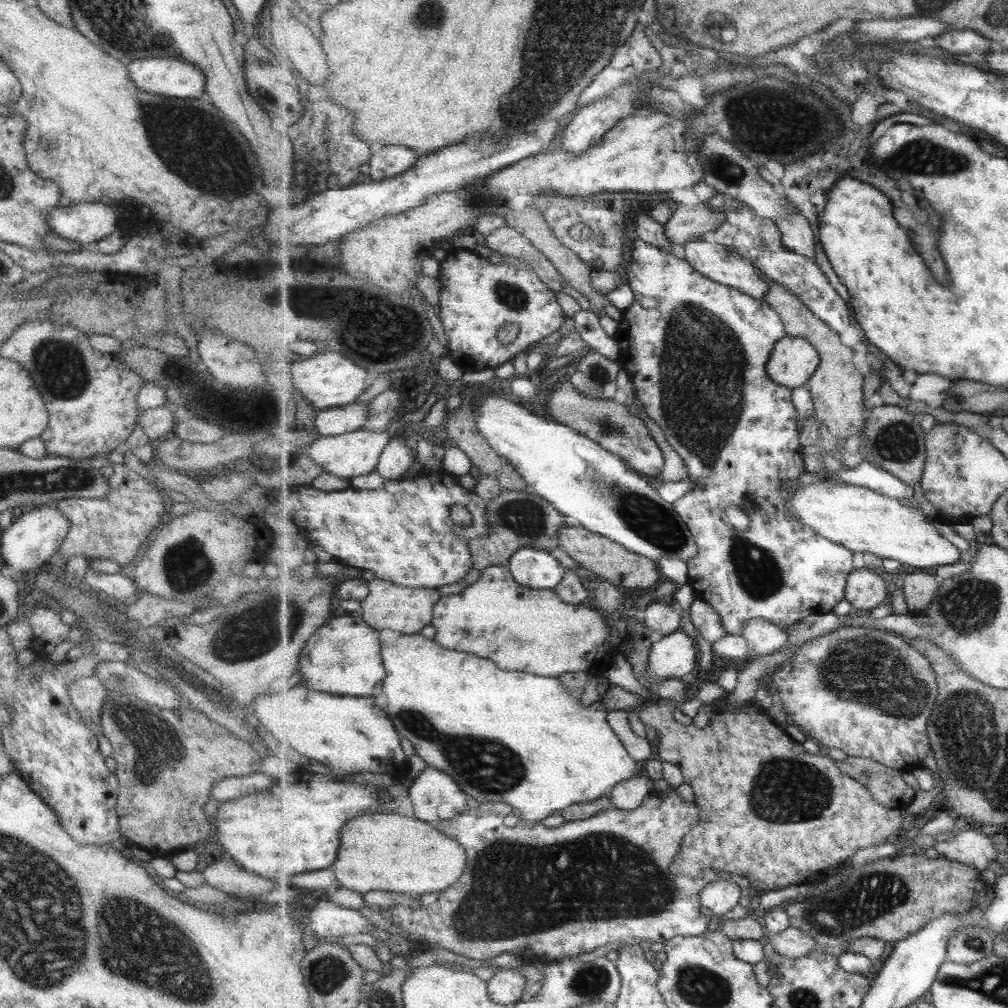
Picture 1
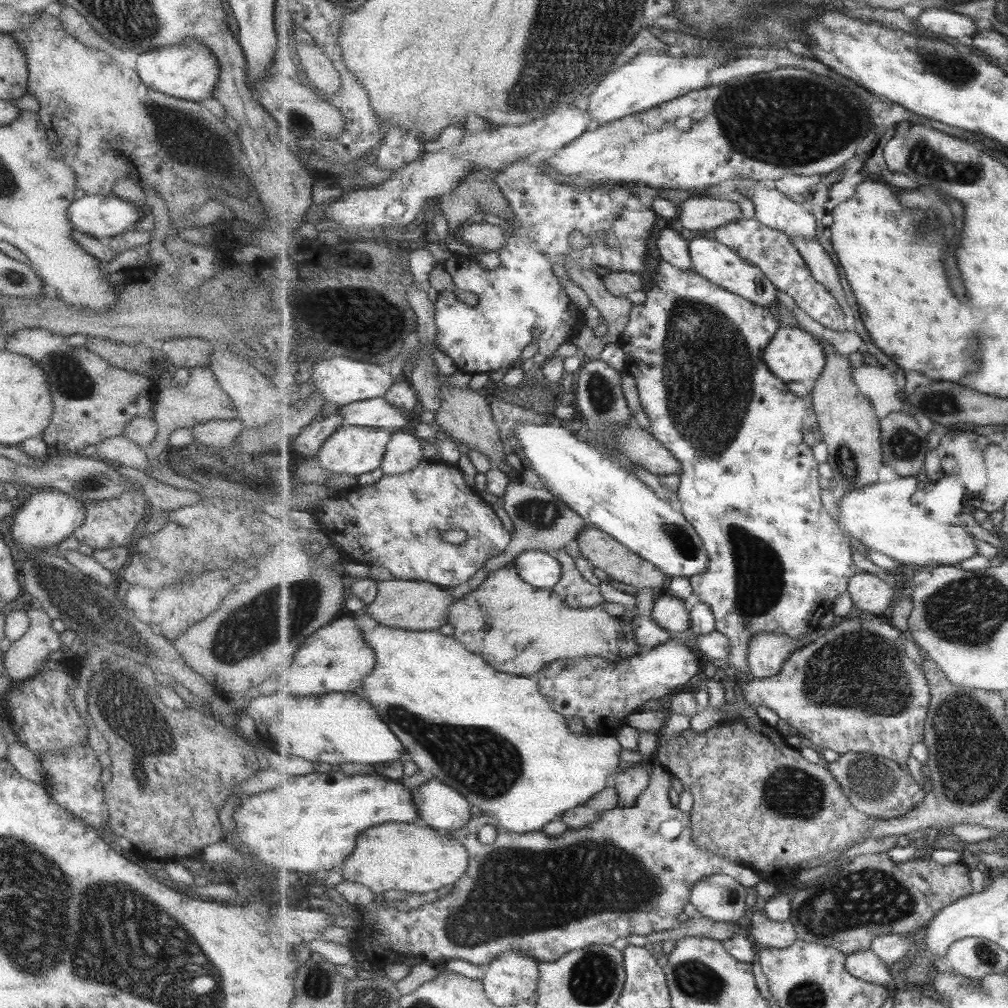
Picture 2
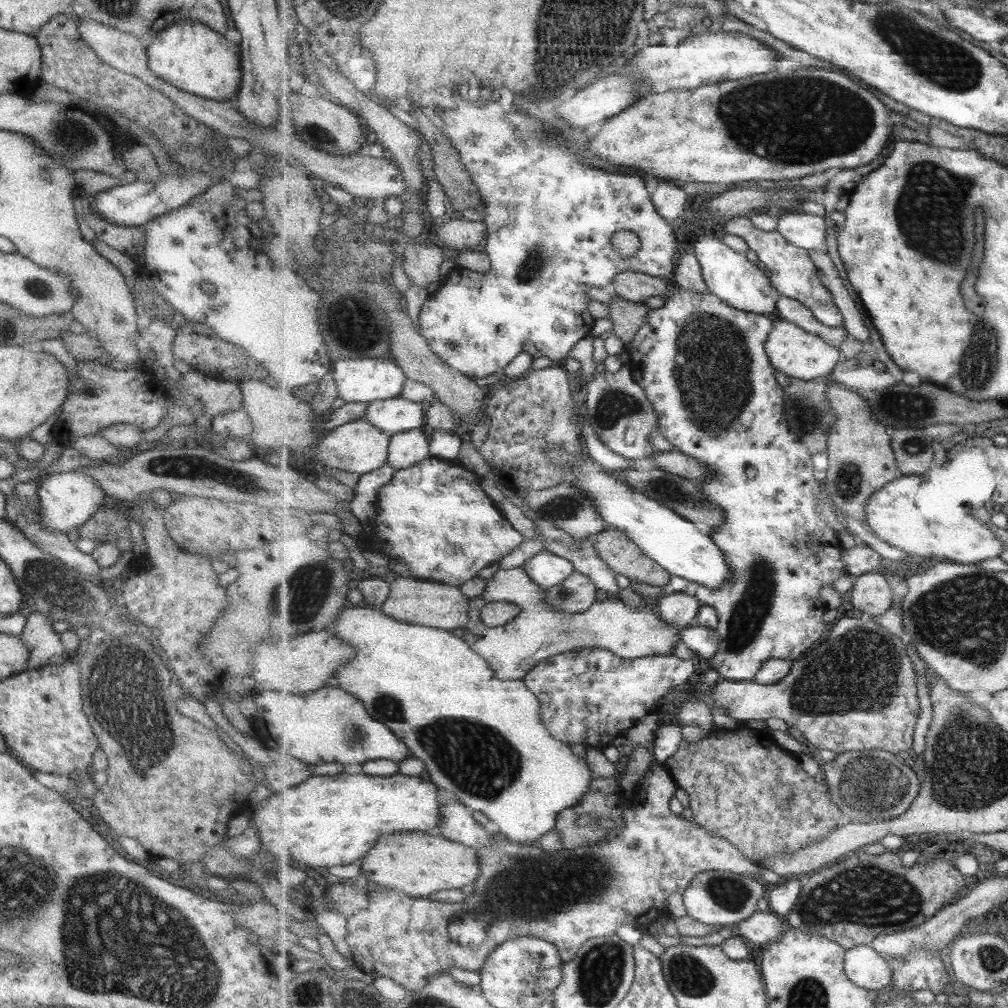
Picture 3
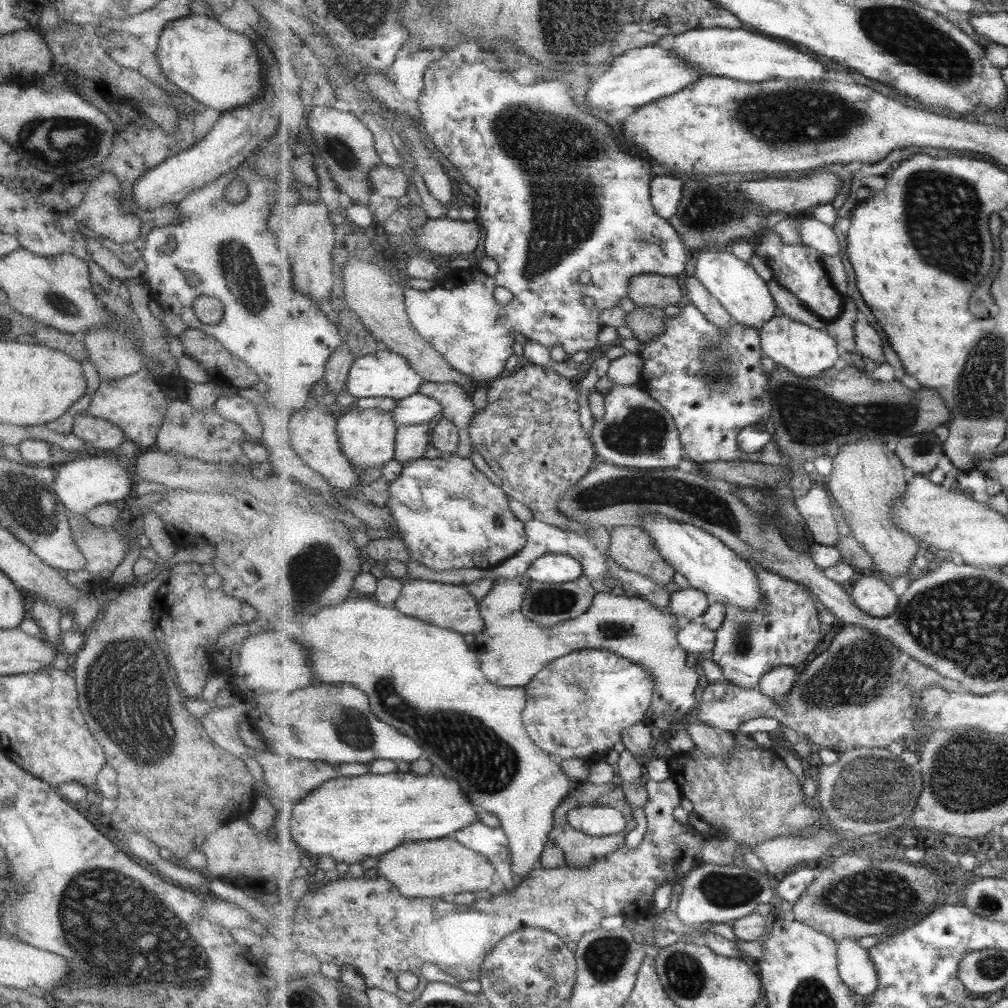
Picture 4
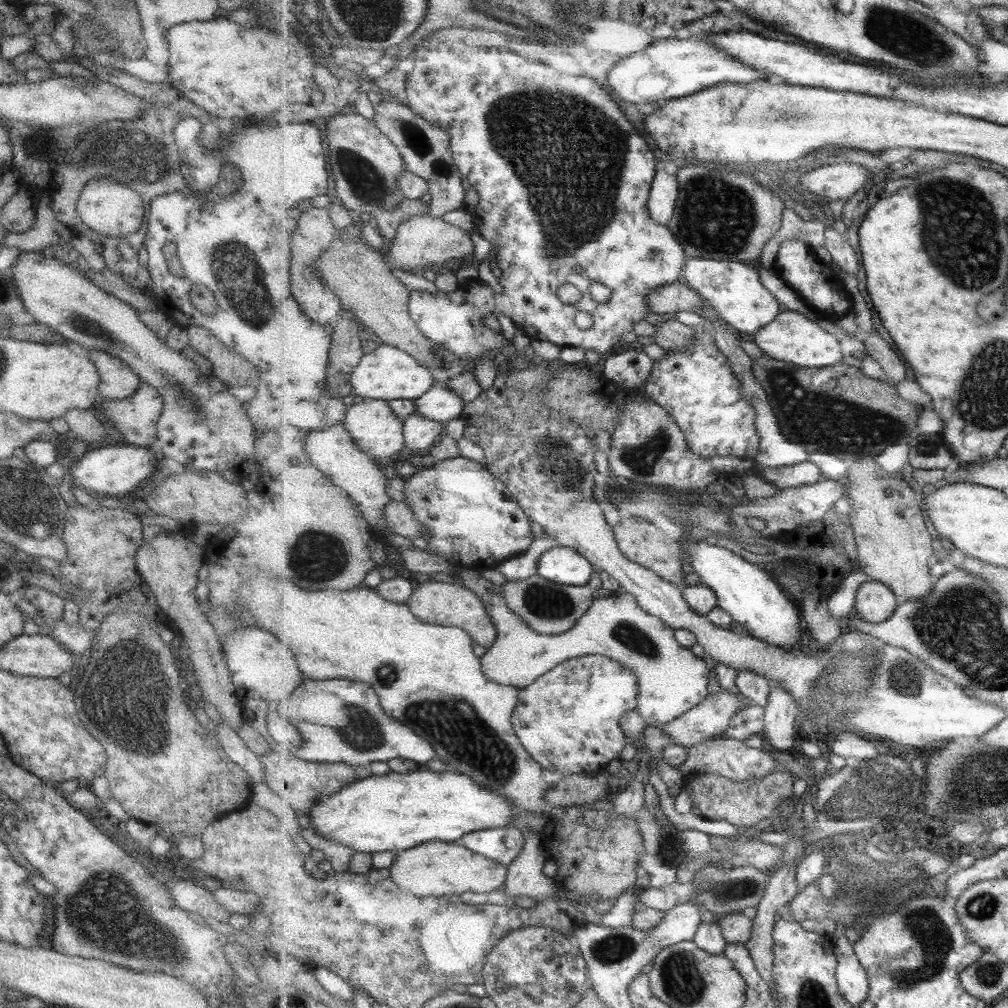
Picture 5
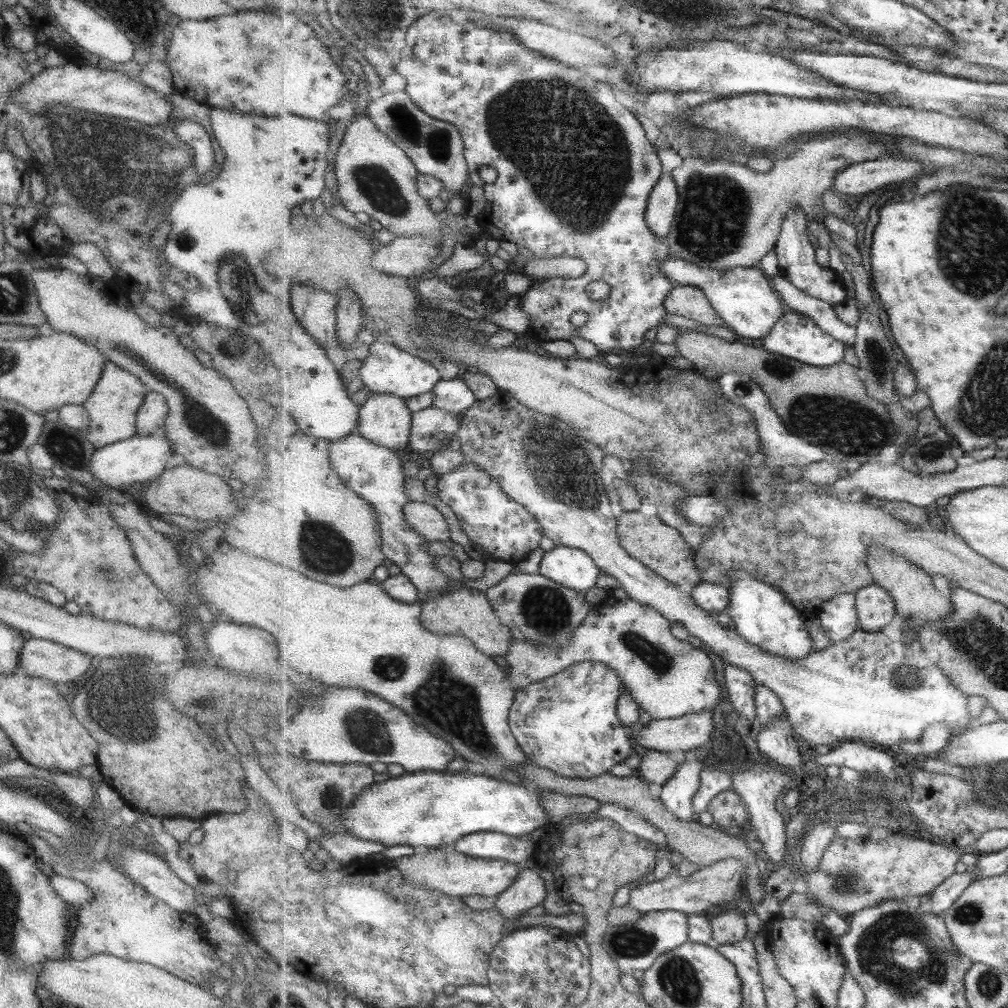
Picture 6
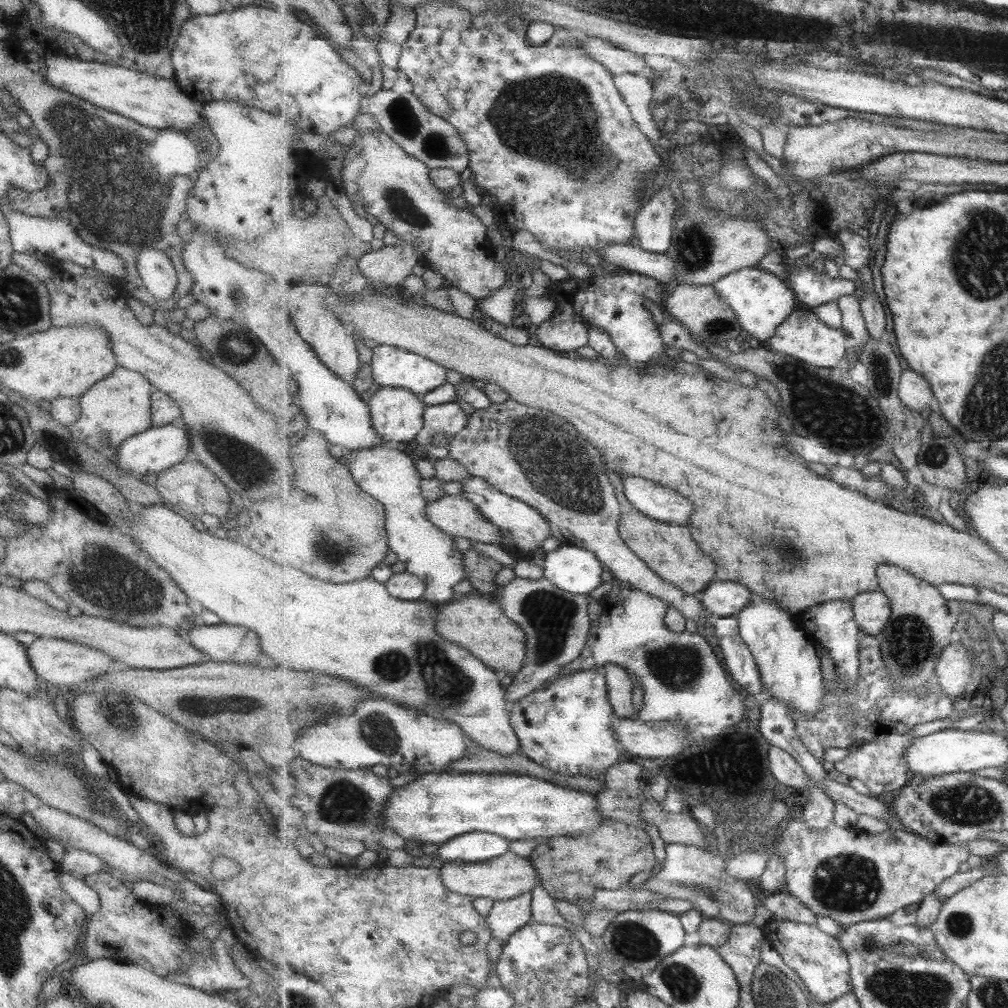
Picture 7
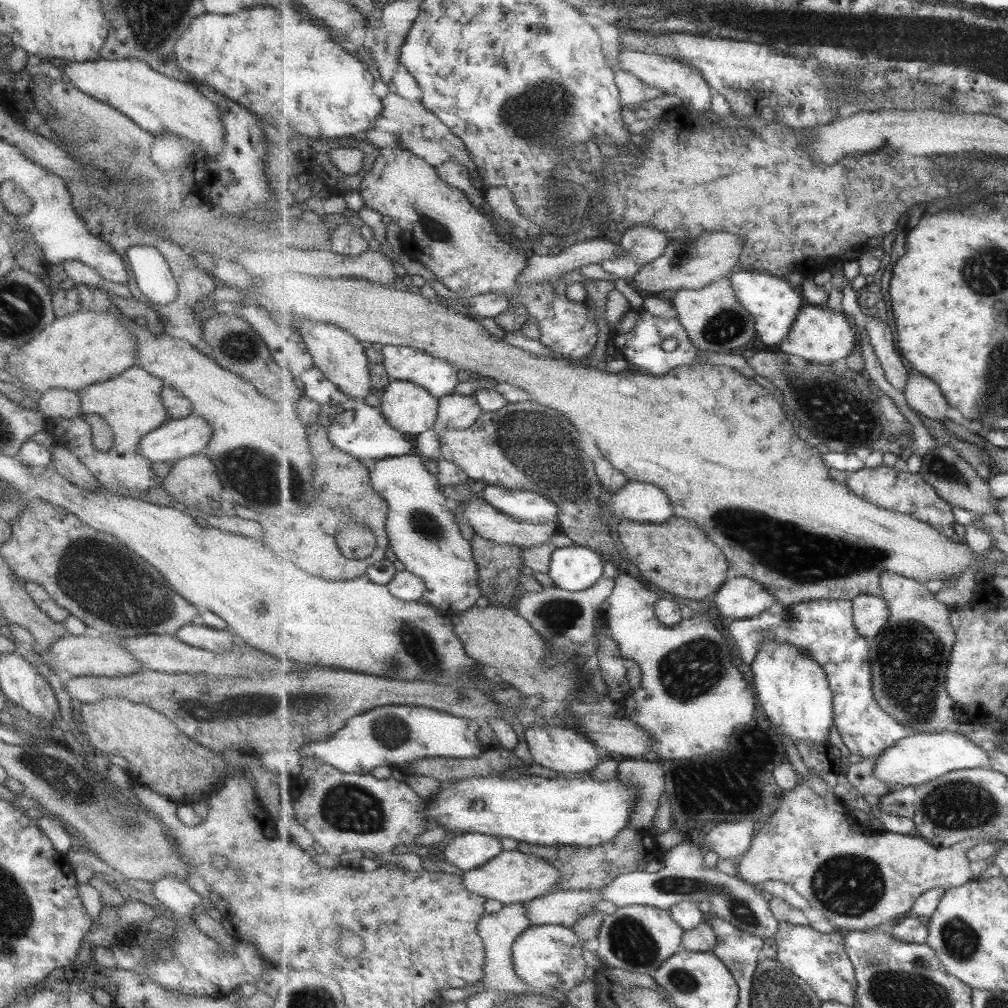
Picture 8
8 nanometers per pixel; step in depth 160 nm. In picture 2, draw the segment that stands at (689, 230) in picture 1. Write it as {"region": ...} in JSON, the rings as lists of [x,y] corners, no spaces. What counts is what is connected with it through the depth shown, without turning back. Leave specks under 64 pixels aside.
{"region":[[[695,196],[680,207],[680,224],[687,230],[716,230],[741,219],[741,205],[730,200]]]}

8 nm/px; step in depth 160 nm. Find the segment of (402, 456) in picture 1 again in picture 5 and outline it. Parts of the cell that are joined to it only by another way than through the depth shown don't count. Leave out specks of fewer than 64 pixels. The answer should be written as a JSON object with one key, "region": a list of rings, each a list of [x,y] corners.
{"region":[[[413,414],[404,424],[406,446],[421,453],[428,452],[433,445],[439,442],[446,427],[446,424],[417,414]]]}

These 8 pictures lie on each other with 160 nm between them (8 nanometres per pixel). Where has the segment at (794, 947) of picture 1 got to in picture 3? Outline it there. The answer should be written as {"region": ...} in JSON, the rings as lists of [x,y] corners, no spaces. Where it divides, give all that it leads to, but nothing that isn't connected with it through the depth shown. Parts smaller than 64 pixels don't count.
{"region":[[[758,911],[748,920],[738,924],[738,932],[746,941],[763,947],[783,939],[787,926],[787,920],[774,912]]]}

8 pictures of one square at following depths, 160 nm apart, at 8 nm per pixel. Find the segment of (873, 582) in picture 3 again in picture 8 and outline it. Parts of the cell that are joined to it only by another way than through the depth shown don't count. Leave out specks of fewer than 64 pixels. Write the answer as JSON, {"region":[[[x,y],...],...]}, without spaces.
{"region":[[[860,594],[854,598],[854,621],[864,637],[876,637],[890,621],[891,609],[882,596]]]}

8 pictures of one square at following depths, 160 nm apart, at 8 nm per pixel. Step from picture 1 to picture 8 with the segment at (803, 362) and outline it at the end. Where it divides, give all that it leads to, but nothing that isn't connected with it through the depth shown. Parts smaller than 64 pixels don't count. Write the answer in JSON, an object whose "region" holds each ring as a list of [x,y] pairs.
{"region":[[[807,305],[803,307],[791,327],[790,333],[779,343],[779,350],[807,358],[809,362],[833,364],[841,358],[847,358],[855,344],[858,344],[853,322],[844,313],[837,314],[827,306]]]}

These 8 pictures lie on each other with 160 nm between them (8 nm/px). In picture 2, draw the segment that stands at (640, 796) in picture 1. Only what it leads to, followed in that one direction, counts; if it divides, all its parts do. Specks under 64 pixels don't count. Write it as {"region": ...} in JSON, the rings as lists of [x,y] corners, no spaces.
{"region":[[[638,764],[622,769],[619,772],[619,777],[615,780],[620,806],[637,806],[638,798],[649,788],[650,777],[649,772],[639,767]]]}

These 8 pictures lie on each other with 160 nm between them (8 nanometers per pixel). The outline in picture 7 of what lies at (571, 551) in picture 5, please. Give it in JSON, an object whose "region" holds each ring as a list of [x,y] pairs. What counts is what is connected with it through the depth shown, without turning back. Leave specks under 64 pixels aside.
{"region":[[[568,545],[546,553],[543,564],[543,576],[573,594],[597,590],[603,584],[601,574],[606,570],[594,551]]]}

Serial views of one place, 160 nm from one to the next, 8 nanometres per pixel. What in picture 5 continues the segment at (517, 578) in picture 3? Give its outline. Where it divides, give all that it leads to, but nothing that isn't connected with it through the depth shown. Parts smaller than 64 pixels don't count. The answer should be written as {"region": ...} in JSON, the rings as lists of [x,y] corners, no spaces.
{"region":[[[500,587],[486,604],[486,609],[492,616],[495,626],[498,627],[498,637],[493,645],[486,648],[481,657],[483,674],[491,682],[524,689],[535,684],[539,678],[543,677],[543,674],[547,674],[547,671],[554,670],[556,666],[570,658],[584,657],[590,654],[608,656],[628,666],[636,674],[640,685],[638,711],[649,726],[655,726],[661,730],[668,722],[674,721],[694,709],[710,695],[707,690],[712,667],[710,660],[704,656],[697,657],[690,649],[685,648],[676,639],[676,630],[669,627],[662,618],[649,614],[639,604],[633,593],[619,592],[613,593],[610,597],[596,598],[573,628],[556,635],[541,634],[538,630],[531,628],[521,615],[515,614],[515,611],[511,610]]]}

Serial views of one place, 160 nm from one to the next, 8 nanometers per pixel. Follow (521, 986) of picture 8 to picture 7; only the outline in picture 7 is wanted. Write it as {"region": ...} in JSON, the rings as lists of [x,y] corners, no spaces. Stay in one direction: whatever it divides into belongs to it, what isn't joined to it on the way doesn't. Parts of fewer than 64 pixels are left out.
{"region":[[[532,892],[519,898],[494,902],[487,922],[492,928],[494,939],[502,942],[502,947],[509,942],[514,932],[533,922],[532,903]]]}

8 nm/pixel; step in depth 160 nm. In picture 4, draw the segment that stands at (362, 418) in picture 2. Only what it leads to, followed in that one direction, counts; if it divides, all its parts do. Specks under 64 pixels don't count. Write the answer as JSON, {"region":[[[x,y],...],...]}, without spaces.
{"region":[[[413,394],[397,402],[397,408],[392,412],[397,427],[416,426],[435,423],[443,417],[443,406],[437,400],[421,394]]]}

